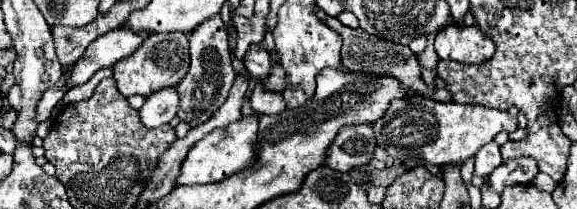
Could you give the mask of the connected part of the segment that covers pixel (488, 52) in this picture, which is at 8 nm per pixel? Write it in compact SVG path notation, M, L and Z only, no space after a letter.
M449 25L435 35L435 51L439 59L475 65L489 61L489 57L495 53L495 43L483 35L477 25Z

